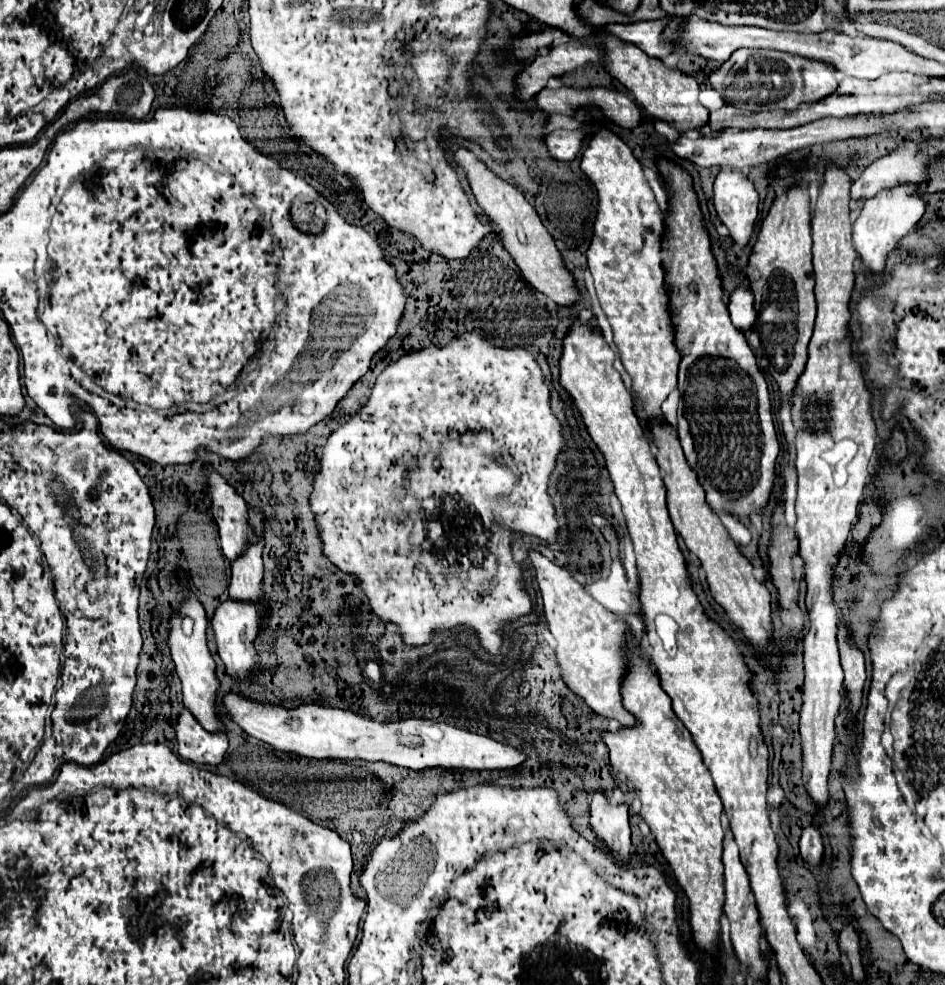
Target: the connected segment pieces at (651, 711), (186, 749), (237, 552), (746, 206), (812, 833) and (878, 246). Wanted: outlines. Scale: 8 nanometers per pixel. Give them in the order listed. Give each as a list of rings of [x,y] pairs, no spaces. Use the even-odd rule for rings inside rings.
[[[631,635],[627,643],[629,673],[623,679],[621,695],[625,709],[637,717],[637,725],[617,733],[603,733],[603,743],[609,747],[611,767],[633,783],[635,793],[643,803],[639,815],[651,827],[661,853],[689,897],[691,927],[697,945],[715,951],[721,929],[719,919],[723,913],[721,853],[725,833],[721,827],[721,799],[691,733],[673,713],[671,699],[659,687],[659,679],[649,667],[645,641]]]
[[[183,711],[177,725],[177,751],[183,759],[189,759],[197,765],[219,765],[227,753],[227,735],[217,733],[211,735],[197,723],[197,719],[191,715],[191,711]]]
[[[209,469],[209,493],[213,497],[213,517],[219,527],[223,555],[233,563],[245,553],[247,545],[257,543],[255,529],[249,523],[247,503],[213,469]]]
[[[721,169],[715,177],[715,209],[739,247],[749,243],[757,219],[759,195],[753,183],[737,169]]]
[[[807,827],[803,829],[803,837],[799,841],[801,847],[801,857],[809,863],[809,865],[819,865],[823,859],[823,841],[821,835],[817,831],[817,827]]]
[[[901,183],[889,189],[879,191],[875,197],[865,201],[863,211],[859,213],[855,225],[853,225],[853,243],[861,257],[861,263],[871,273],[883,273],[887,253],[895,249],[895,245],[909,233],[909,229],[915,227],[915,223],[925,213],[925,201],[919,195],[917,183]]]

